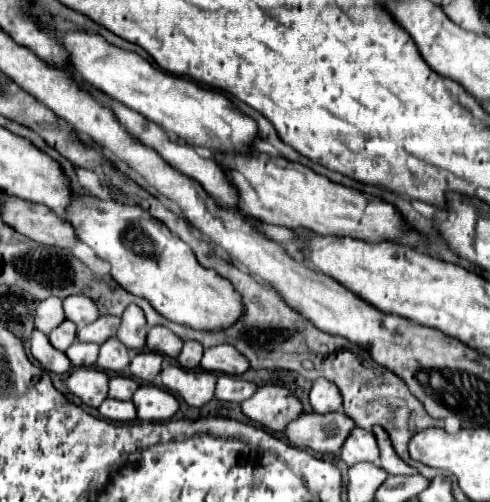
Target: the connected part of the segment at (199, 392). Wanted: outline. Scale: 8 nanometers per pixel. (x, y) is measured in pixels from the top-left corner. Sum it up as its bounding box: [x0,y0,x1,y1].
[160,365,216,407]

